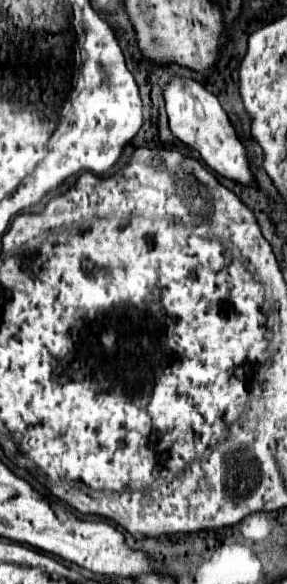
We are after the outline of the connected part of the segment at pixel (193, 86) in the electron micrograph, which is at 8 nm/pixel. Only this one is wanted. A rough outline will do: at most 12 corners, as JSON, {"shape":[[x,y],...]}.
{"shape":[[193,78],[165,86],[169,128],[217,174],[255,184],[219,100]]}

